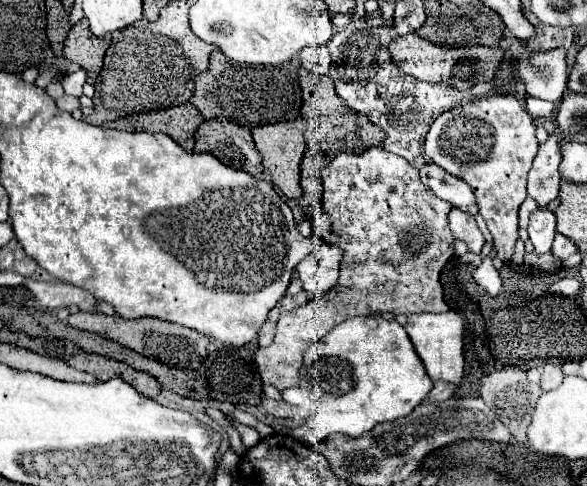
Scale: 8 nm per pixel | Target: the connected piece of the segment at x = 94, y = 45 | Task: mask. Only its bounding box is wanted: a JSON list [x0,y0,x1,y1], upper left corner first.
[64,17,110,83]

